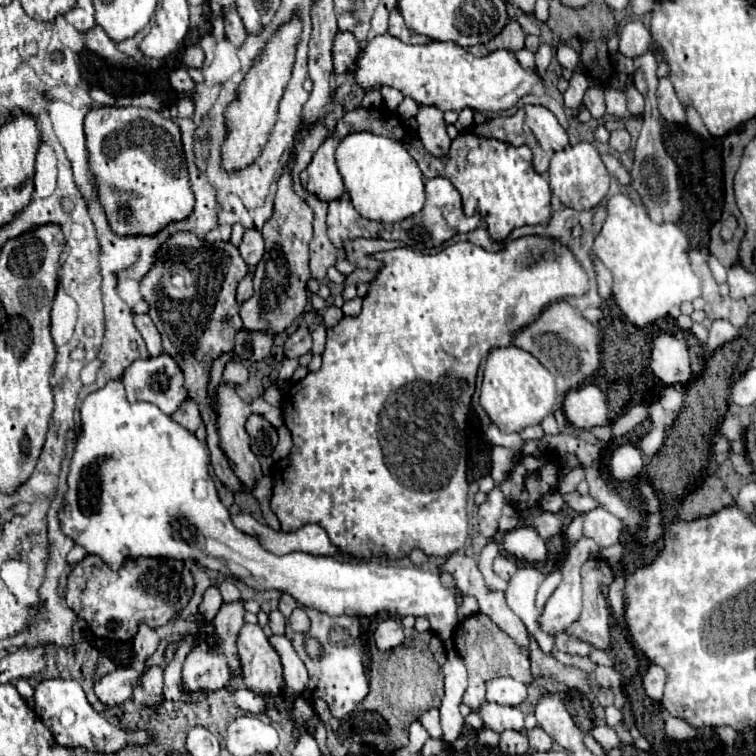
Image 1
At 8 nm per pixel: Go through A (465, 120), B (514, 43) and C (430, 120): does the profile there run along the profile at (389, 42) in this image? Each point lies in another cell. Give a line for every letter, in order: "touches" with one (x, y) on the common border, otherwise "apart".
A: touches (465, 108)
B: touches (503, 49)
C: touches (432, 105)

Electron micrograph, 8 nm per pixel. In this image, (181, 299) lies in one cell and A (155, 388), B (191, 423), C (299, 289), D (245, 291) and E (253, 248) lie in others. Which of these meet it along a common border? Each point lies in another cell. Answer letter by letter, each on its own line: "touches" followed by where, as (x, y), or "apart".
A: touches (179, 369)
B: touches (198, 408)
C: touches (240, 317)
D: touches (236, 289)
E: touches (243, 258)

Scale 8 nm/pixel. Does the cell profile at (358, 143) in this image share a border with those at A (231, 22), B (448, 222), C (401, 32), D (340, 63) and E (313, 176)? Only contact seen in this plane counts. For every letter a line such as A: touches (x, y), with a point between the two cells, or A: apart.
A: apart
B: touches (424, 199)
C: apart
D: apart
E: touches (337, 167)

